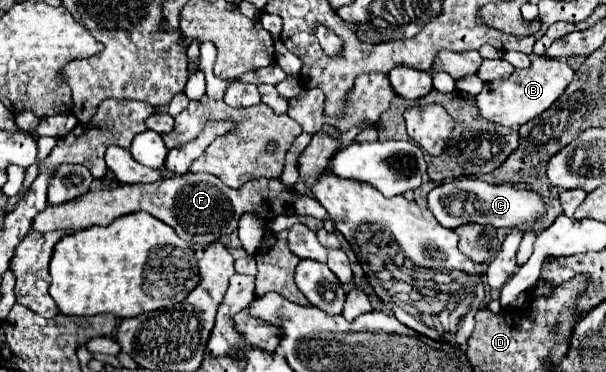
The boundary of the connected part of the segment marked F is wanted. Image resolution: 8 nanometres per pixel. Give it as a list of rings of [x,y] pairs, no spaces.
[[[184,173],[160,179],[156,183],[138,183],[138,185],[118,185],[102,191],[88,191],[78,199],[68,203],[46,207],[32,223],[34,231],[54,231],[54,229],[88,229],[90,225],[110,225],[122,215],[136,211],[146,211],[162,223],[170,225],[178,237],[196,245],[210,245],[212,241],[230,235],[238,229],[238,221],[244,213],[250,213],[250,207],[260,207],[264,203],[276,201],[288,187],[280,179],[250,179],[242,187],[232,189],[224,185],[218,177],[210,173]]]

